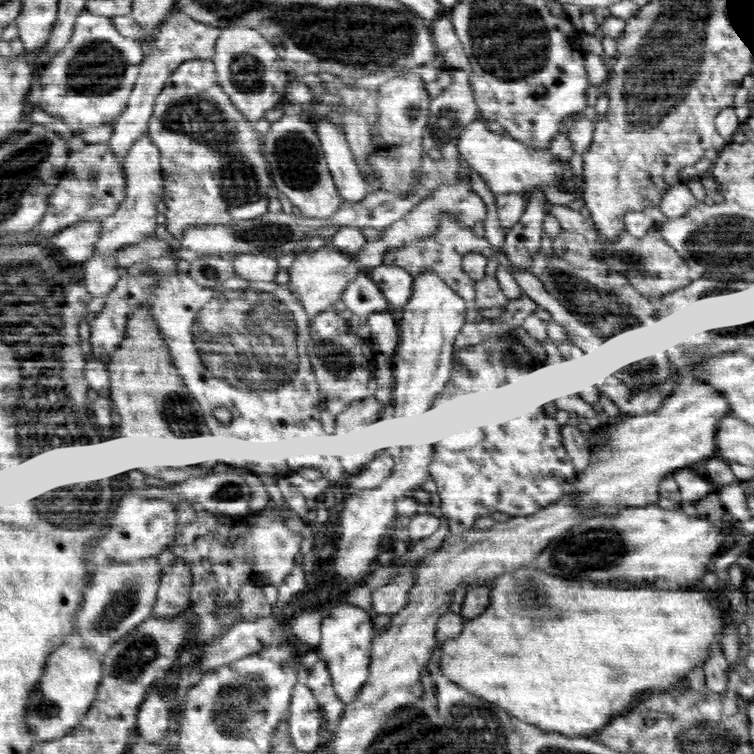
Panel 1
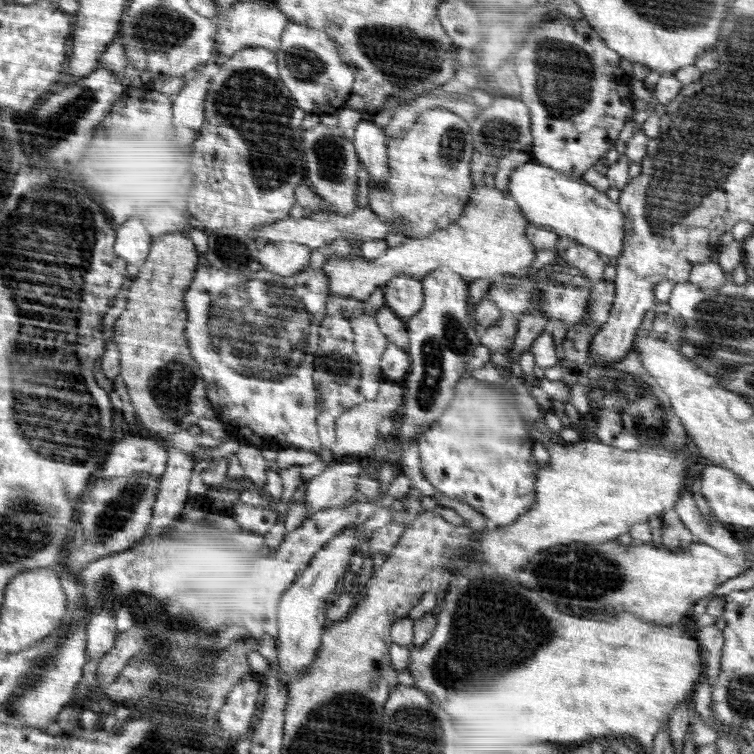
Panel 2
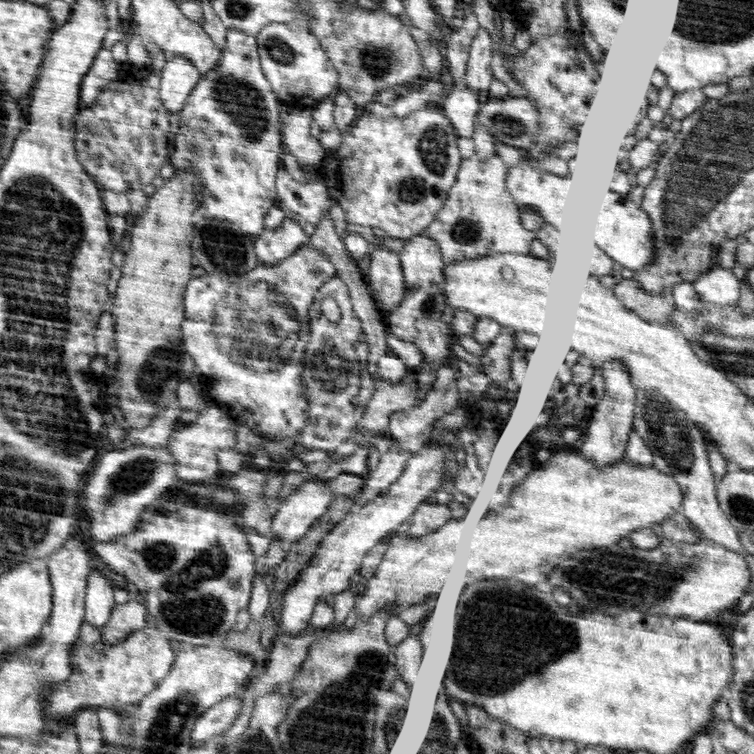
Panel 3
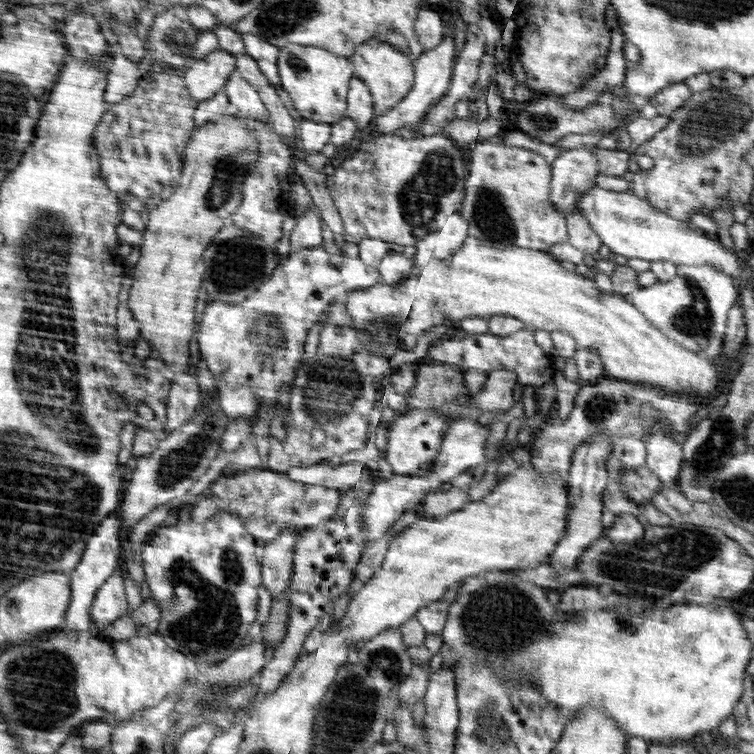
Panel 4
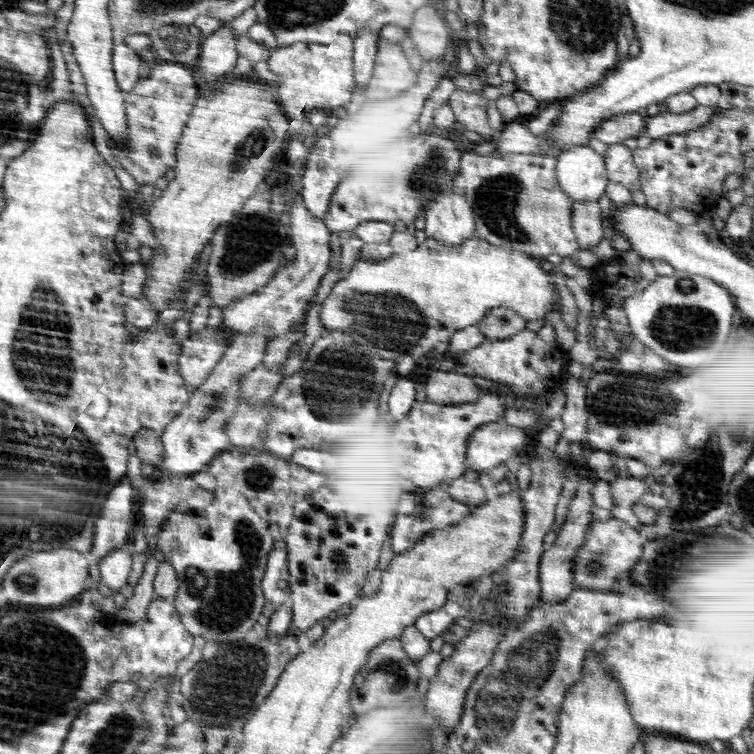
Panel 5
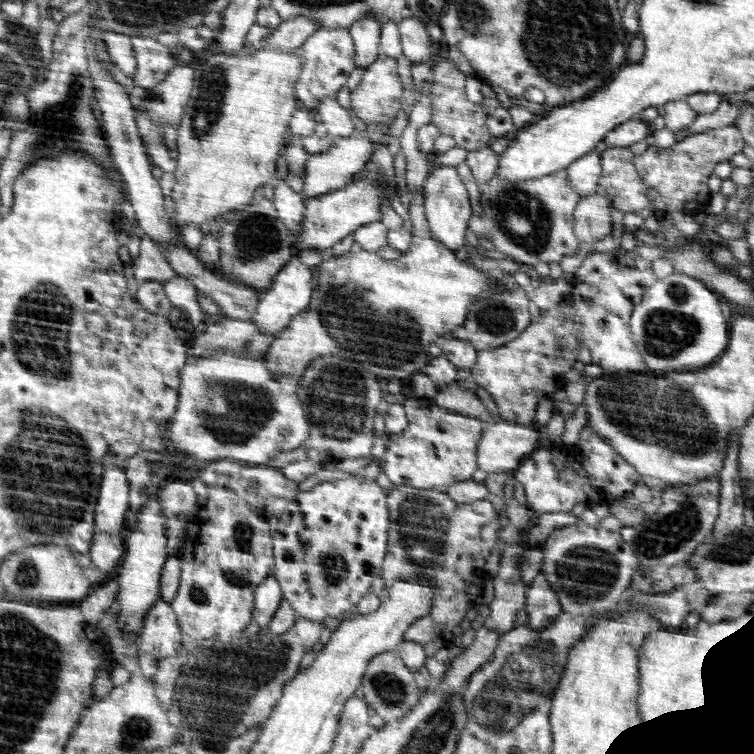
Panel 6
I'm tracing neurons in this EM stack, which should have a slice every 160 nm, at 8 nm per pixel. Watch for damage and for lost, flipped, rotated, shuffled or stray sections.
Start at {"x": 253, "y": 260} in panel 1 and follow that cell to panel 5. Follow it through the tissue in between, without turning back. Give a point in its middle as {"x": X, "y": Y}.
{"x": 331, "y": 159}

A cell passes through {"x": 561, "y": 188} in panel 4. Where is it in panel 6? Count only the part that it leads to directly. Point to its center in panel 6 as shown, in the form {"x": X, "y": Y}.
{"x": 584, "y": 175}

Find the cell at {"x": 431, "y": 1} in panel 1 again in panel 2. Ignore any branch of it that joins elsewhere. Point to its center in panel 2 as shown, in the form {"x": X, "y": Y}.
{"x": 461, "y": 22}

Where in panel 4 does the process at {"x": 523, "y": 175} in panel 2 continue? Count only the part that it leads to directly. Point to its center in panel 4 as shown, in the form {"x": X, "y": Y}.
{"x": 631, "y": 227}

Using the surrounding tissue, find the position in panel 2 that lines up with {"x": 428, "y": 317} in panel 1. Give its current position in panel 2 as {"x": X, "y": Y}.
{"x": 438, "y": 344}

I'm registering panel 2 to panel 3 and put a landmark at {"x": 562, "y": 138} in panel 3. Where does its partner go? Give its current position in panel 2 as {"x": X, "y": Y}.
{"x": 579, "y": 144}

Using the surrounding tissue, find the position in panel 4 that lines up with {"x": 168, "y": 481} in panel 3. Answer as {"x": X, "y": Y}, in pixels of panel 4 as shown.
{"x": 178, "y": 495}

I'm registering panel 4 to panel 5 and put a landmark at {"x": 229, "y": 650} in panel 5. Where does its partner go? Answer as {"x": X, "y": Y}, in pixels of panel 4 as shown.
{"x": 222, "y": 667}

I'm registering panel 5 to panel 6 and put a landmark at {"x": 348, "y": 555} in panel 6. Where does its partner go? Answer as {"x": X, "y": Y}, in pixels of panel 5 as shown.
{"x": 352, "y": 548}

